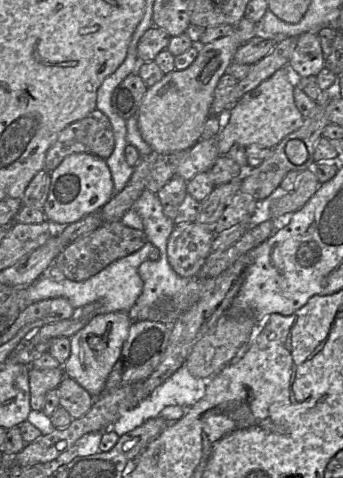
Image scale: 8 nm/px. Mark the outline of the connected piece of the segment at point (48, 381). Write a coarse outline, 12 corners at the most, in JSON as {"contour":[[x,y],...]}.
{"contour":[[62,366],[29,370],[30,407],[41,413],[48,391],[65,377]]}

